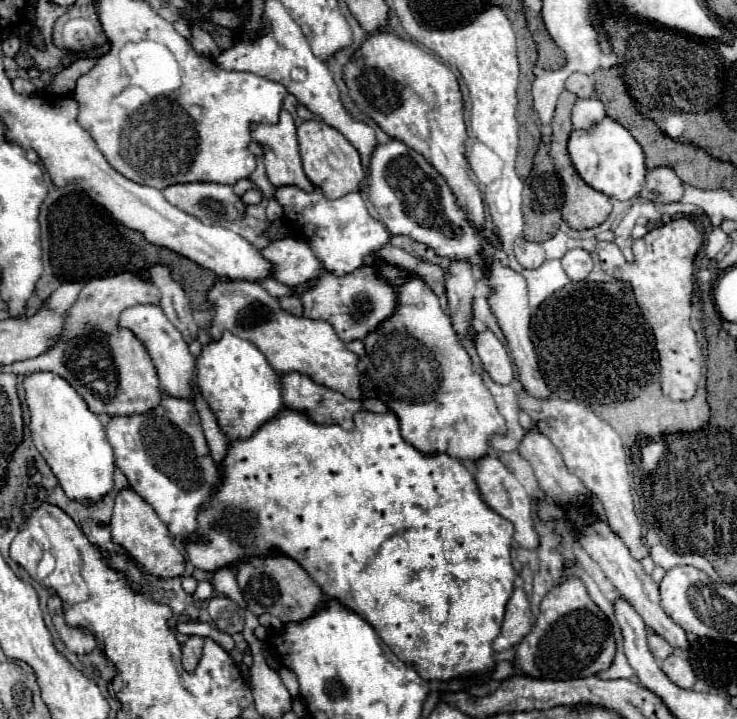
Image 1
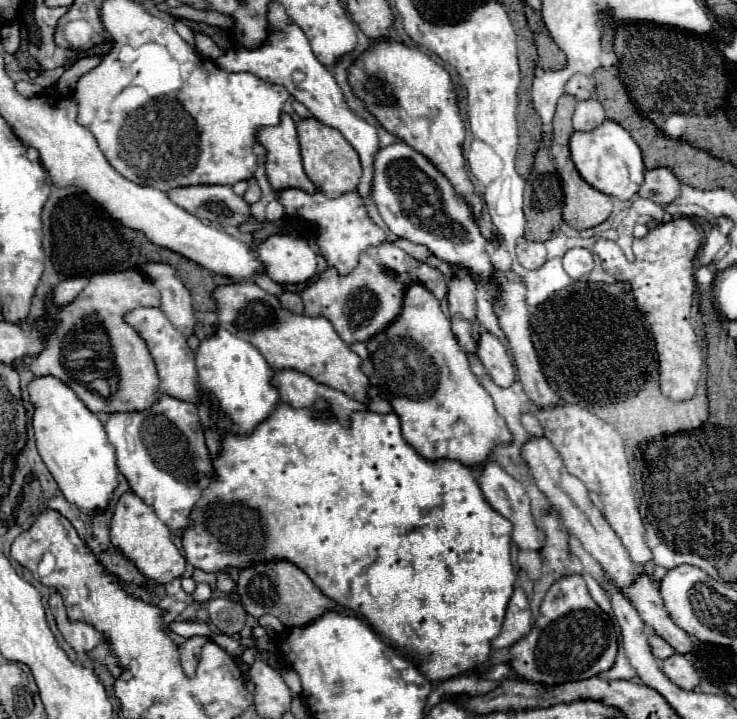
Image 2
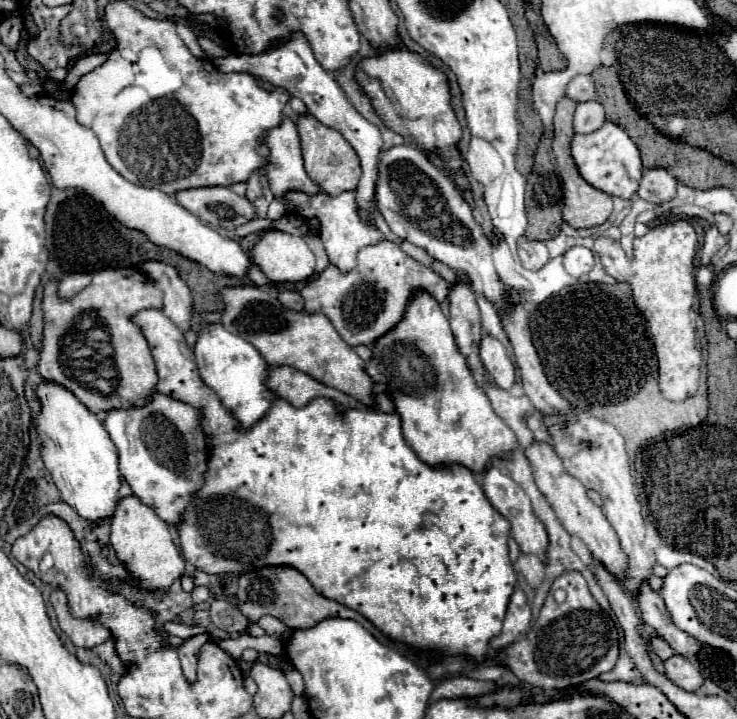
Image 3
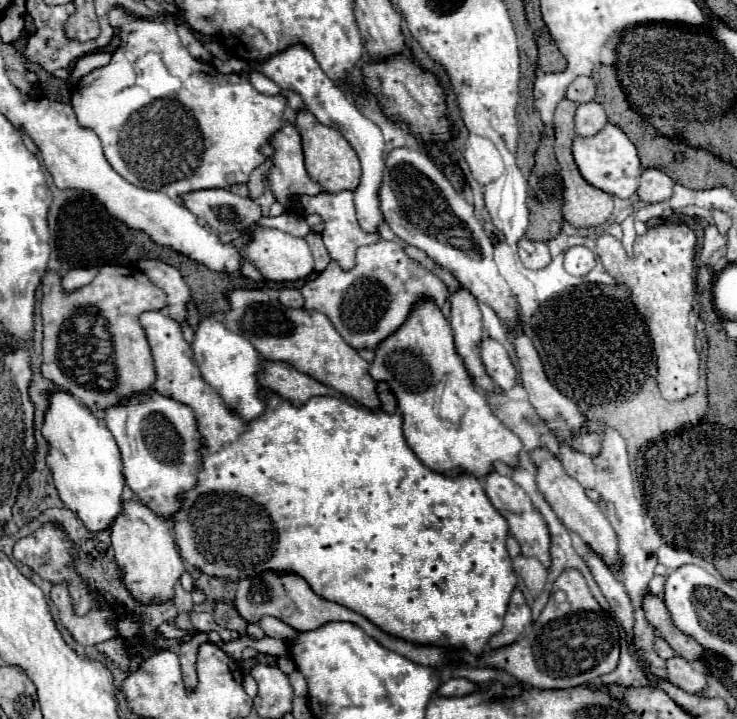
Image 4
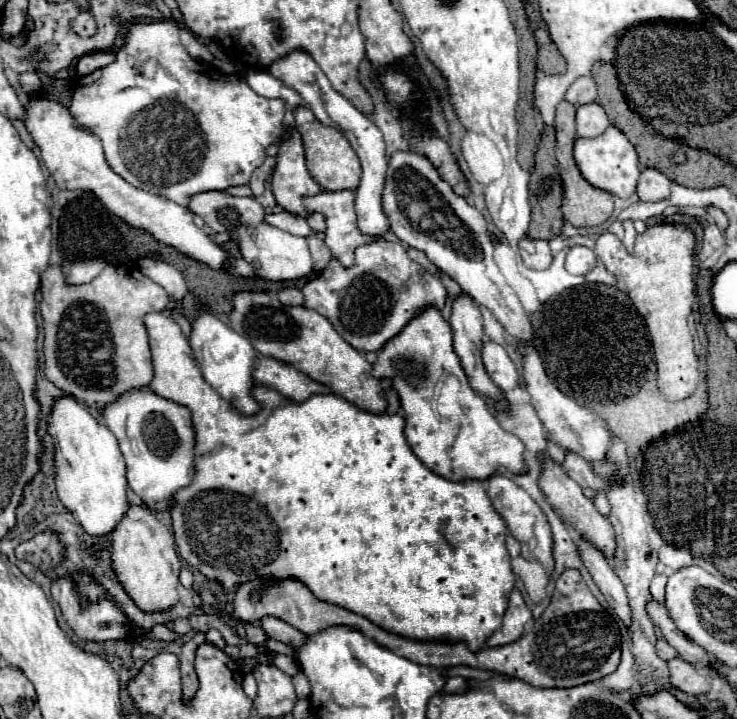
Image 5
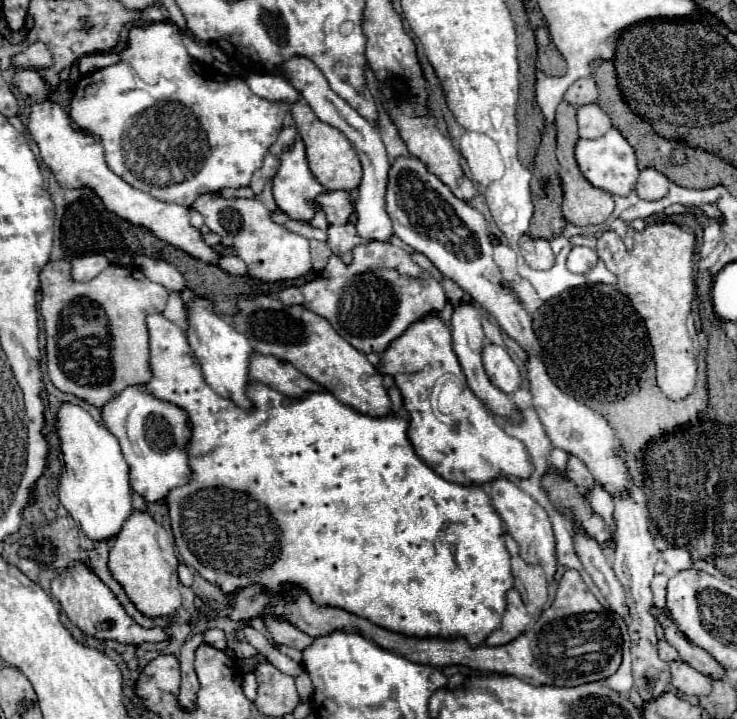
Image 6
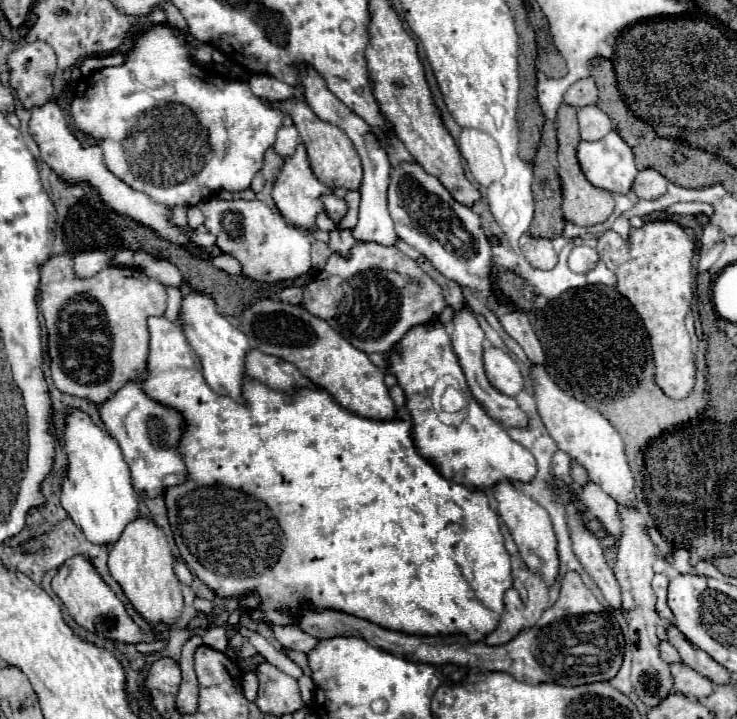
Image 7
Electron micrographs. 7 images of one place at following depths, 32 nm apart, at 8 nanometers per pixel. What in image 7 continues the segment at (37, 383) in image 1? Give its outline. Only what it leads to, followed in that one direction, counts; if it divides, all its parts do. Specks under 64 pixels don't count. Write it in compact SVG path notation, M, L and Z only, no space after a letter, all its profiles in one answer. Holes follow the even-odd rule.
M70 410L66 418L66 450L68 450L68 478L62 484L60 502L84 536L98 546L118 542L124 528L140 518L138 498L130 476L130 468L122 458L118 442L98 428L82 410Z

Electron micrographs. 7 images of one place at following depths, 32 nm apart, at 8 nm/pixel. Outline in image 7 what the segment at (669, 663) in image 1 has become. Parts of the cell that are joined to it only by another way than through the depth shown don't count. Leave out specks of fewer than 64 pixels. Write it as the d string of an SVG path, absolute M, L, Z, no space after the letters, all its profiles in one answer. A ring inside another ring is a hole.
M682 662L670 664L670 670L674 676L674 690L688 698L702 700L714 692L714 684L708 678L700 676L696 670L688 668L686 664L682 664Z

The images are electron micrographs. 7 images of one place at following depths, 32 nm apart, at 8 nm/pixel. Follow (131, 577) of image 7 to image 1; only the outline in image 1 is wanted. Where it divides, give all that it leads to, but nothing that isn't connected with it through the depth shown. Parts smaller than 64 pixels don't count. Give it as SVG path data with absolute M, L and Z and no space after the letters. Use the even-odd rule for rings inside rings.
M132 488L122 490L116 496L110 526L112 526L112 542L120 544L148 574L152 574L156 578L164 578L164 580L182 576L186 560L180 554L180 550L174 546L174 540L170 538L166 524L156 516L154 508L150 504L146 504Z

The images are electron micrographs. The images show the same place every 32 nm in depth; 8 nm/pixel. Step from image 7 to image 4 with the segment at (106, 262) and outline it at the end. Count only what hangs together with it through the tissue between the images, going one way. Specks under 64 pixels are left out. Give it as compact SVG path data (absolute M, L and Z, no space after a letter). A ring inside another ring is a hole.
M92 264L92 266L76 266L72 268L64 278L62 278L62 284L66 290L72 290L72 288L80 288L88 282L92 282L92 278L100 272L100 264Z

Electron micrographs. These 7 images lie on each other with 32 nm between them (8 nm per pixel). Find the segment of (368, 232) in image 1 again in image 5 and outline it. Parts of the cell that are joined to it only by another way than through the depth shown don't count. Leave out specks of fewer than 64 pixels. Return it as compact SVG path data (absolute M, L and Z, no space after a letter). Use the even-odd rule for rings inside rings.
M350 190L340 192L320 192L306 200L310 212L322 212L326 218L326 246L332 256L344 266L354 262L356 246L372 242L370 236L360 234L354 214L354 194Z

